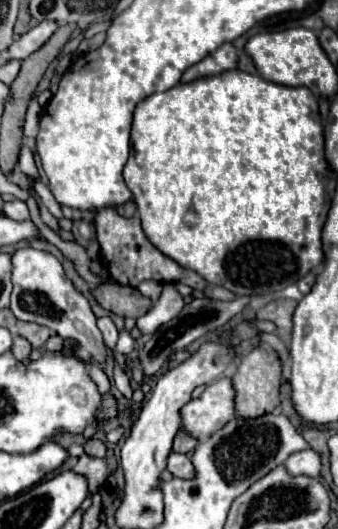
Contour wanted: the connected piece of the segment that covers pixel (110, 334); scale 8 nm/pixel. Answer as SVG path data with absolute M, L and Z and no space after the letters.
M101 316L101 318L97 318L97 326L99 326L99 330L101 330L103 338L105 338L105 344L113 350L115 344L117 344L117 336L119 336L113 320L109 316Z

